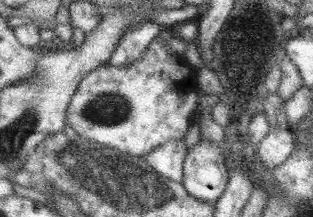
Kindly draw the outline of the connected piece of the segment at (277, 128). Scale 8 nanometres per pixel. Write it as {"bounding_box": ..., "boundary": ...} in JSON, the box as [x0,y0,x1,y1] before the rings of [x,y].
{"bounding_box":[257,93,294,171],"boundary":[[[270,93],[263,101],[263,113],[268,121],[268,134],[257,146],[257,156],[262,167],[271,171],[294,151],[294,131],[288,126],[284,114],[284,100]]]}

